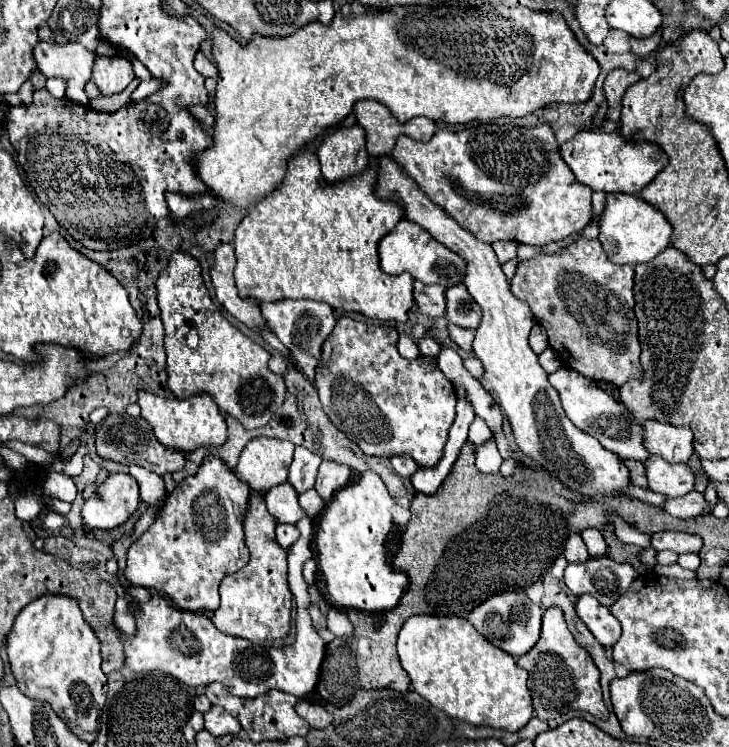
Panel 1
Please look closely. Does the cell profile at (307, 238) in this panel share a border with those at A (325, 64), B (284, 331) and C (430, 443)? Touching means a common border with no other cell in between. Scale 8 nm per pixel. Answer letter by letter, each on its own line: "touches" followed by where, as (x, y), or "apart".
A: touches (280, 183)
B: touches (299, 300)
C: touches (381, 322)

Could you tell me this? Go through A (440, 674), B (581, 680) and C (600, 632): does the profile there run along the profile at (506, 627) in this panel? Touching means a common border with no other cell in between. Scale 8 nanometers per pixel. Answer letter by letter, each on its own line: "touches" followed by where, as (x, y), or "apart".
A: touches (489, 640)
B: touches (537, 640)
C: apart

